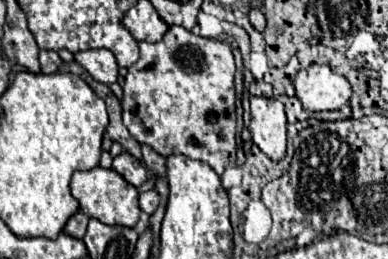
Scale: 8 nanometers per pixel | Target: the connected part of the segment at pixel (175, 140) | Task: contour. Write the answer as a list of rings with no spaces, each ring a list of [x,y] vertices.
[[[170,26],[160,42],[140,42],[140,58],[128,68],[122,100],[122,118],[130,134],[152,146],[158,154],[184,154],[208,162],[218,174],[236,160],[236,92],[234,92],[234,56],[226,42],[194,36],[182,26]]]

